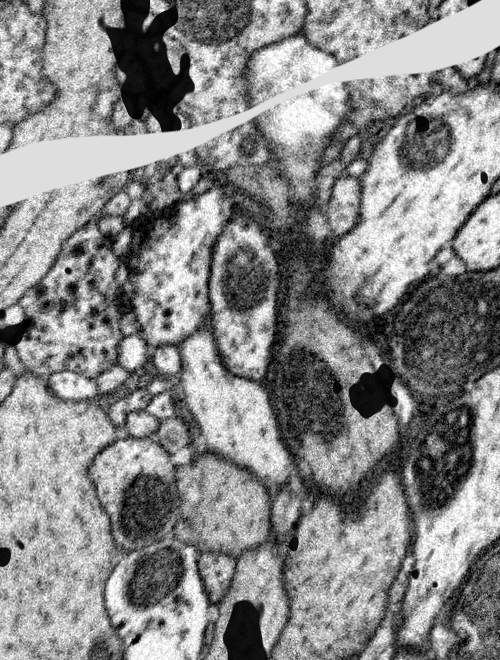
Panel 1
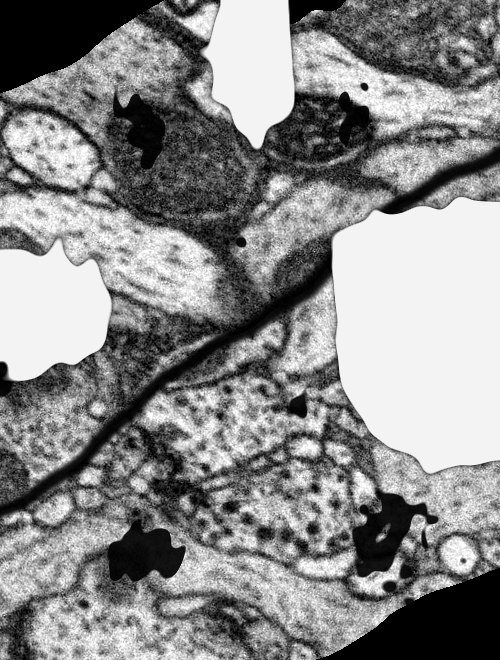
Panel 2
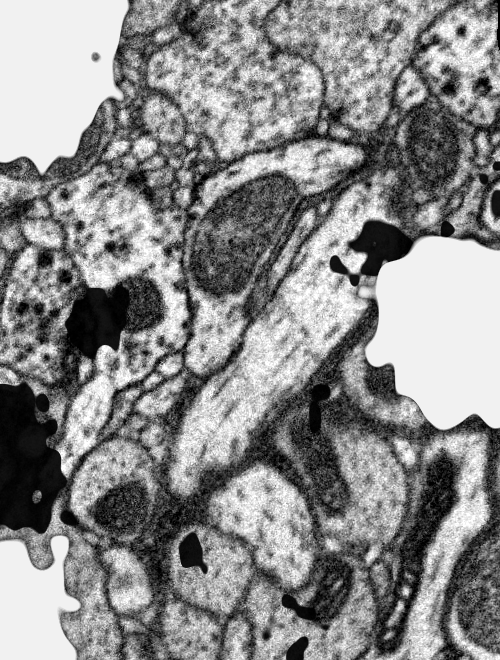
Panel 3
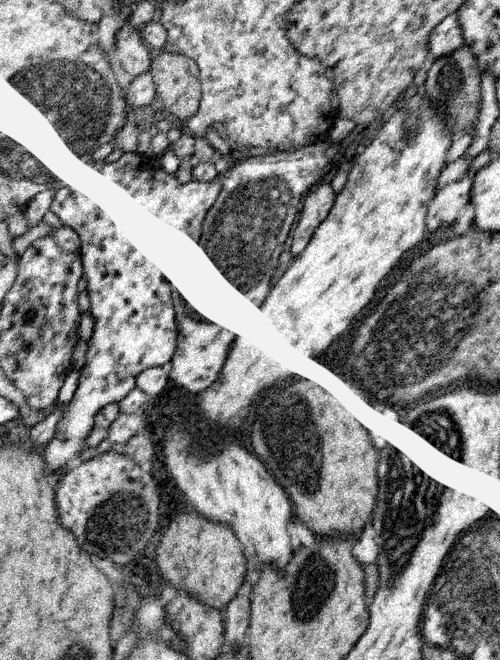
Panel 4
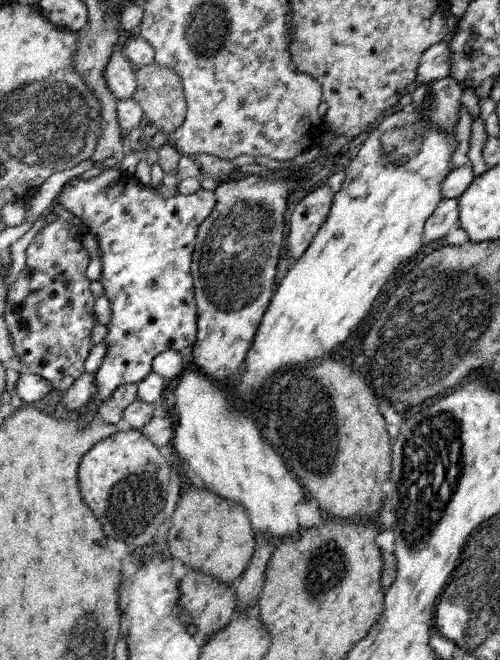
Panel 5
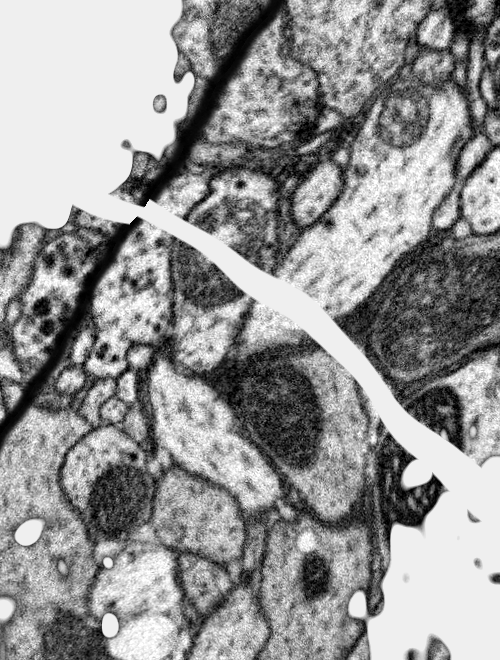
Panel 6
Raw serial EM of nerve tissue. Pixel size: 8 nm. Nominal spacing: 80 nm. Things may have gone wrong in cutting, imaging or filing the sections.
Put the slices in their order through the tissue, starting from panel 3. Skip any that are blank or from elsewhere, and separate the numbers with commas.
3, 4, 5, 6, 2, 1

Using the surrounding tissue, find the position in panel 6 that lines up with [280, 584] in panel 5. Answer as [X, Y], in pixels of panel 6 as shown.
[271, 588]

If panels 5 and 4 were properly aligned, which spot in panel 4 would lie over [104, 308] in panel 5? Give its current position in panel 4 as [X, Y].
[93, 322]

